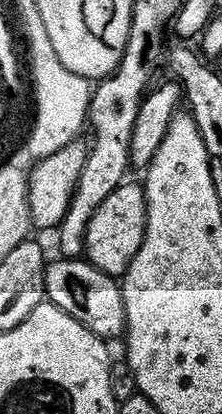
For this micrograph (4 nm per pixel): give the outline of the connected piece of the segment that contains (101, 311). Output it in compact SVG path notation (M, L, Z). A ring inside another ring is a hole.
M59 256L57 260L51 260L44 270L45 300L60 307L60 311L72 315L72 319L88 327L88 331L92 331L98 337L121 338L126 327L121 284L109 273L100 271L92 262L81 256Z

